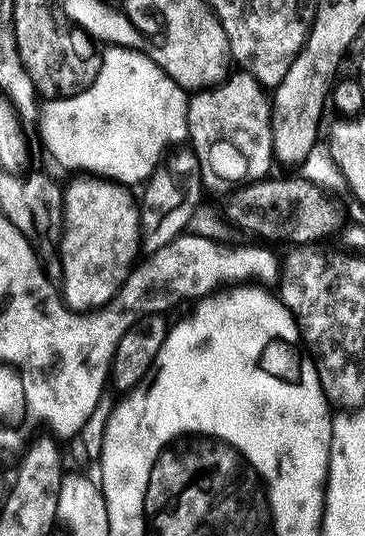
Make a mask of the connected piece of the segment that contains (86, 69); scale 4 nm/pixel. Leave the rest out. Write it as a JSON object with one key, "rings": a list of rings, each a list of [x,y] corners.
{"rings":[[[16,19],[18,55],[26,66],[26,72],[32,77],[39,96],[59,99],[65,95],[75,95],[96,81],[96,73],[100,73],[102,64],[102,51],[83,27],[66,31],[66,23],[62,23],[62,35],[54,35],[54,39],[38,39],[38,35],[30,35],[30,27],[38,27],[38,23]]]}

